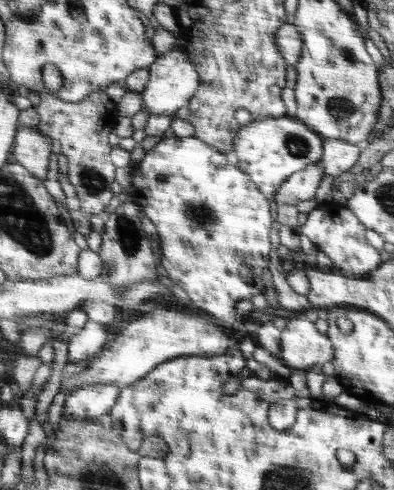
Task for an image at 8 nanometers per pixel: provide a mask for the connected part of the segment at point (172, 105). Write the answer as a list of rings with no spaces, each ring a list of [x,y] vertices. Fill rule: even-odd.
[[[173,49],[158,56],[157,62],[148,69],[150,73],[149,82],[141,92],[143,104],[145,104],[143,110],[148,115],[176,115],[179,109],[188,107],[194,97],[194,92],[201,86],[201,75],[197,72],[197,66],[193,66],[193,64],[190,56],[181,50]]]

